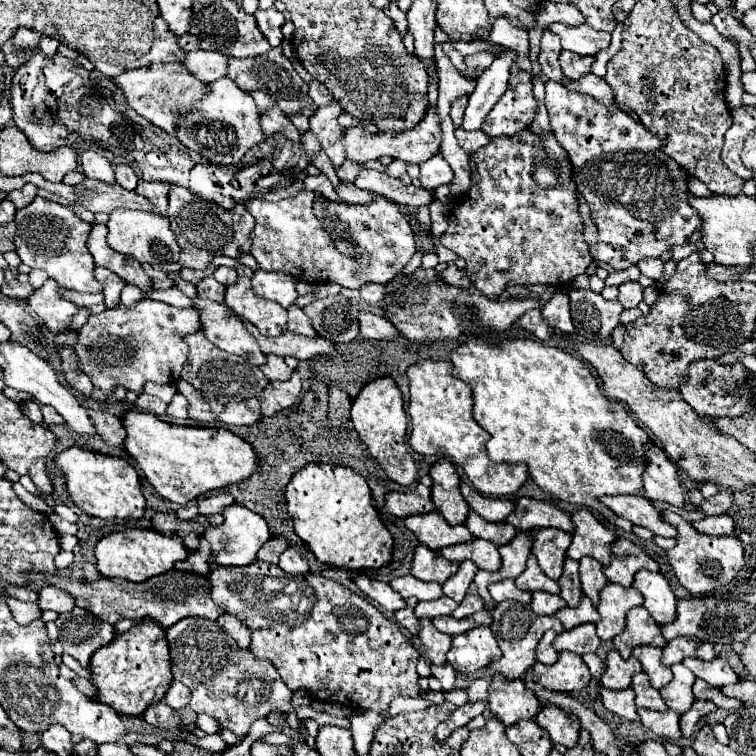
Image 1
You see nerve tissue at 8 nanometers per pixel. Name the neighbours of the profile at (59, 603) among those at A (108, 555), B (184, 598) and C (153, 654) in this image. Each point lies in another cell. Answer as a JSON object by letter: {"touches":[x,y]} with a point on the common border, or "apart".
{"A":"apart","B":{"touches":[65,592]},"C":"apart"}

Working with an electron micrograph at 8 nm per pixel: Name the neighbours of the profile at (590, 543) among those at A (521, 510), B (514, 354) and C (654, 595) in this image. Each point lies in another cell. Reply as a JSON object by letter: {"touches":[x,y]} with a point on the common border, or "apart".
{"A":{"touches":[572,523]},"B":{"touches":[589,510]},"C":"apart"}

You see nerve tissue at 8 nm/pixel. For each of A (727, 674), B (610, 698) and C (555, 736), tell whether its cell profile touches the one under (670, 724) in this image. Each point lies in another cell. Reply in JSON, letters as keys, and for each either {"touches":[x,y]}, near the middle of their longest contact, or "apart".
{"A":"apart","B":{"touches":[637,714]},"C":"apart"}

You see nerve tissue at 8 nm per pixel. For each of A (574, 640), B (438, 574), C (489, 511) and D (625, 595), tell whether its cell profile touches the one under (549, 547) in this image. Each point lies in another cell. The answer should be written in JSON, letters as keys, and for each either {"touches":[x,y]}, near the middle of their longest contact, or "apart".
{"A":"apart","B":"apart","C":"apart","D":"apart"}

